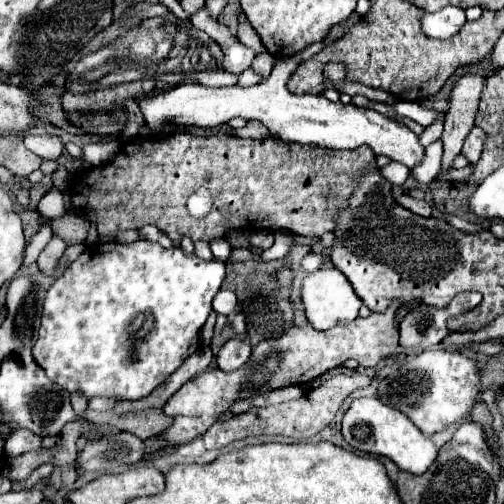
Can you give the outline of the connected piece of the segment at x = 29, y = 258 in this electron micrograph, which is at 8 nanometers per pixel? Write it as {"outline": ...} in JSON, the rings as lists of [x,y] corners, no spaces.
{"outline":[[[45,224],[45,226],[41,226],[41,230],[39,230],[39,232],[35,232],[35,234],[29,238],[27,248],[25,248],[25,260],[23,260],[23,266],[31,266],[31,264],[35,264],[35,262],[37,262],[39,252],[45,248],[45,244],[49,242],[49,238],[51,238],[51,236],[53,236],[51,226],[49,226],[49,224]]]}

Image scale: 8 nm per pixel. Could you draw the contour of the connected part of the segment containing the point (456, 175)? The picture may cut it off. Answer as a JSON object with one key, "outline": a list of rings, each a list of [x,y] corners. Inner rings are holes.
{"outline":[[[471,164],[469,166],[465,166],[465,168],[461,168],[461,170],[449,170],[449,172],[445,172],[445,176],[437,176],[435,178],[435,182],[463,182],[463,180],[467,180],[471,174]]]}

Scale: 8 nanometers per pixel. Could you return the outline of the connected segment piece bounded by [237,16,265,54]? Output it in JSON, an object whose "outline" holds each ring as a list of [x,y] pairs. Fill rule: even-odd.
{"outline":[[[239,16],[239,26],[237,26],[237,38],[241,42],[245,42],[249,48],[253,48],[257,54],[261,54],[265,50],[265,46],[261,44],[261,38],[259,34],[251,28],[251,24],[247,22],[245,16]]]}

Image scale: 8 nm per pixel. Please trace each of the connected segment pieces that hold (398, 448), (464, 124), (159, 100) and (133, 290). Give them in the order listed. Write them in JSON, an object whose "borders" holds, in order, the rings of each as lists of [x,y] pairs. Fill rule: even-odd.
{"borders":[[[[357,398],[343,416],[345,440],[363,452],[391,458],[401,470],[411,474],[423,474],[437,458],[437,446],[425,436],[405,414],[383,404],[379,398]]],[[[481,72],[461,76],[449,96],[449,110],[445,114],[445,130],[443,130],[443,168],[451,168],[451,162],[459,156],[463,140],[467,138],[469,130],[475,126],[475,114],[481,100],[481,92],[487,84],[487,78]]],[[[273,68],[267,80],[249,88],[205,88],[197,82],[185,82],[167,92],[143,96],[137,100],[137,104],[149,128],[161,128],[163,124],[215,128],[219,124],[229,122],[235,116],[241,116],[247,120],[259,120],[269,128],[273,138],[281,138],[285,142],[313,144],[331,150],[353,150],[365,144],[375,154],[383,154],[391,160],[397,160],[407,168],[413,168],[425,156],[425,150],[419,144],[419,136],[415,136],[407,126],[397,124],[375,110],[357,108],[353,104],[343,102],[329,102],[325,96],[323,100],[303,100],[301,96],[291,94],[287,90],[287,78],[283,68]]],[[[137,240],[131,244],[119,244],[119,242],[107,242],[107,244],[95,244],[91,248],[87,248],[71,266],[67,266],[67,270],[63,272],[63,276],[57,278],[57,282],[49,288],[45,304],[43,304],[43,316],[41,316],[41,328],[39,328],[39,340],[33,348],[33,358],[37,360],[37,364],[45,370],[45,374],[57,382],[61,388],[65,388],[65,392],[69,394],[83,394],[85,398],[93,398],[93,396],[105,396],[105,398],[117,398],[117,400],[139,400],[149,396],[169,374],[173,374],[193,352],[197,352],[199,348],[199,330],[205,324],[207,316],[211,314],[211,302],[213,296],[219,292],[221,282],[225,278],[225,264],[219,260],[201,260],[195,254],[185,256],[181,248],[161,248],[155,242],[147,242],[147,240]],[[151,312],[151,324],[143,324],[137,332],[129,332],[129,326],[133,324],[133,320],[143,314],[147,316]]]]}

